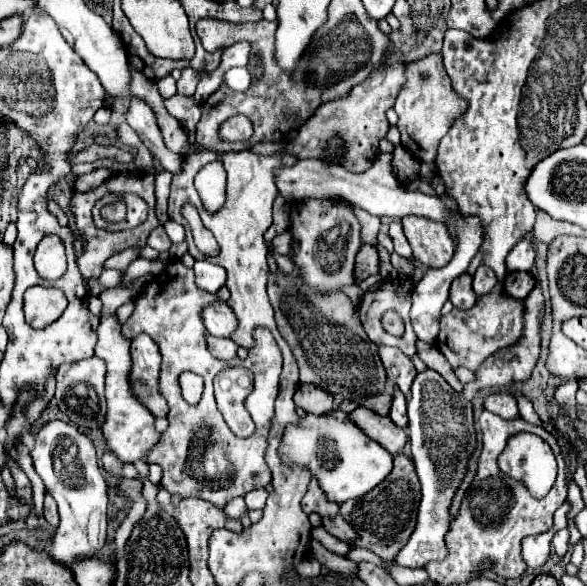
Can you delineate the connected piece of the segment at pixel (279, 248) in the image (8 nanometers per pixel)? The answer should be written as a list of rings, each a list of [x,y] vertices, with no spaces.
[[[286,230],[286,232],[282,232],[280,236],[276,236],[274,240],[272,240],[272,246],[274,246],[274,252],[276,254],[292,254],[292,244],[294,244],[294,238],[292,238],[292,232],[290,230]]]

